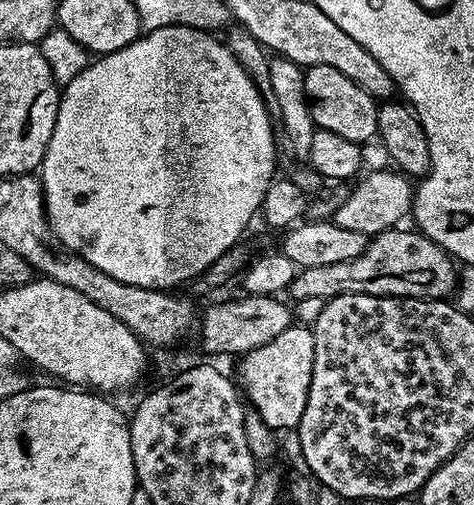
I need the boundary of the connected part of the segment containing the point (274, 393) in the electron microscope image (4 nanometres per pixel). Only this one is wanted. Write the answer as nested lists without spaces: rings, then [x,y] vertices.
[[[311,326],[288,327],[286,333],[278,333],[278,337],[262,345],[262,349],[249,351],[239,363],[239,386],[247,402],[252,402],[251,406],[262,417],[262,421],[266,421],[266,425],[270,425],[277,433],[288,431],[291,427],[292,430],[299,428],[314,369],[314,337]]]

